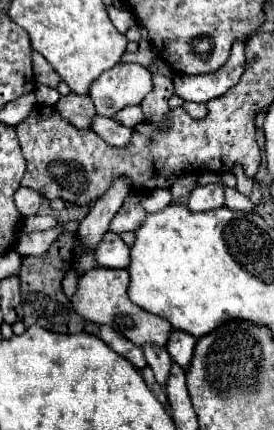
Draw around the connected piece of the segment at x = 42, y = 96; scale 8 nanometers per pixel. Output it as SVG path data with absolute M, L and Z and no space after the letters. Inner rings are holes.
M37 84L34 93L36 95L37 102L44 106L48 105L54 107L60 98L60 93L57 89L43 84Z

